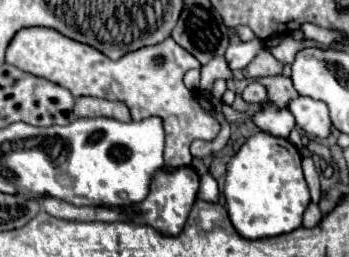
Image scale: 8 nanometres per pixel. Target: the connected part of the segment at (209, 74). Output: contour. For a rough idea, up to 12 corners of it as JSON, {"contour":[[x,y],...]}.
{"contour":[[224,56],[202,66],[200,92],[206,94],[216,78],[232,80]]}

